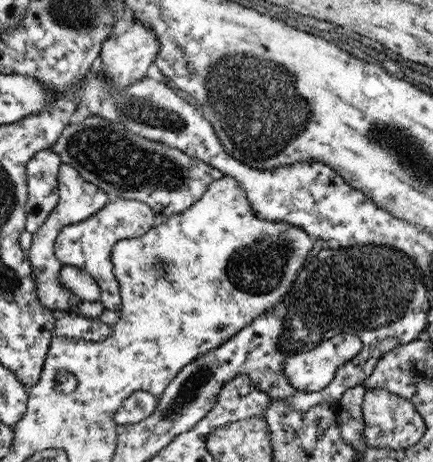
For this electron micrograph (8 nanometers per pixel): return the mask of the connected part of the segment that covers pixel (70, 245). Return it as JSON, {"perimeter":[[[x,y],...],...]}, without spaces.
{"perimeter":[[[119,199],[110,202],[97,215],[89,219],[67,225],[59,231],[57,242],[57,258],[65,266],[81,268],[96,280],[100,287],[99,301],[105,309],[117,311],[122,307],[121,285],[114,273],[113,250],[125,239],[146,235],[151,227],[157,224],[155,213],[150,205],[138,200]]]}

